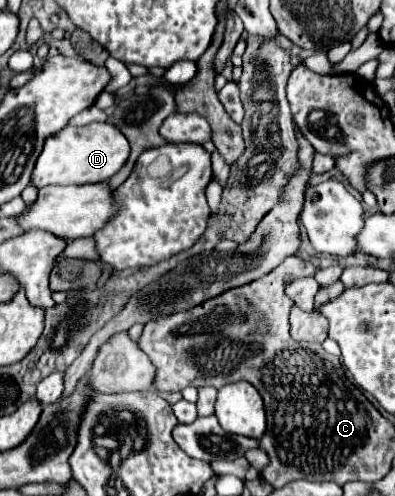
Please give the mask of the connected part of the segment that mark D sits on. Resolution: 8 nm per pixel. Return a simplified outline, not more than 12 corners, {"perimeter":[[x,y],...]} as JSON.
{"perimeter":[[112,123],[50,135],[32,185],[108,181],[130,155]]}

